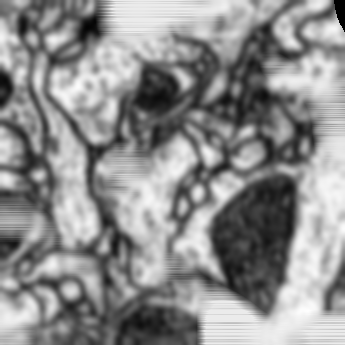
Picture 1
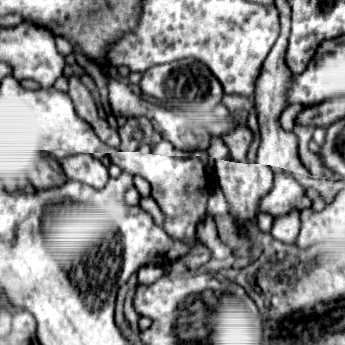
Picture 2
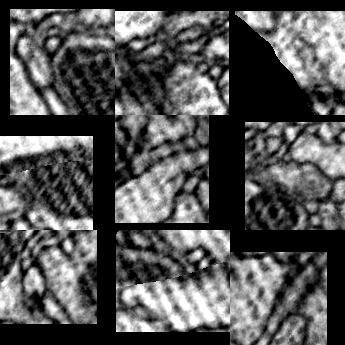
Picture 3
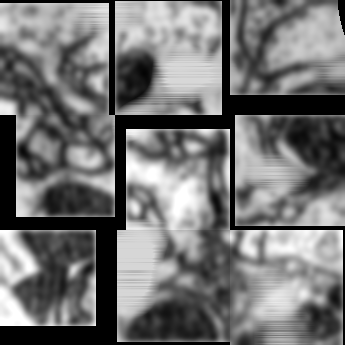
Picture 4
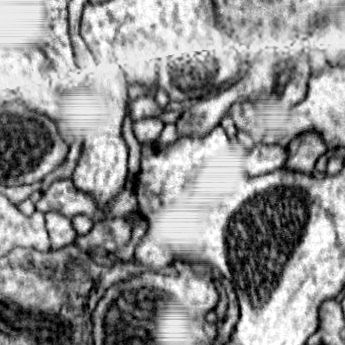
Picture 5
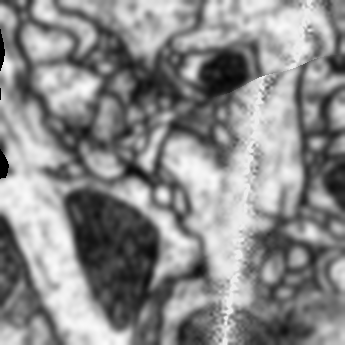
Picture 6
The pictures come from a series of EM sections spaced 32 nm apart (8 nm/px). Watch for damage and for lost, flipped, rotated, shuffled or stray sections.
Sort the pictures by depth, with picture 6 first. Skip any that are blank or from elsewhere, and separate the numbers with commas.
6, 1, 4, 5, 2, 3

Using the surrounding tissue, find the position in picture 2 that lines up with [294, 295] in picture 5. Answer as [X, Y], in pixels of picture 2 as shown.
[57, 305]

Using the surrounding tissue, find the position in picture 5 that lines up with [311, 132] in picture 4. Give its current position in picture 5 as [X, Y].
[29, 138]

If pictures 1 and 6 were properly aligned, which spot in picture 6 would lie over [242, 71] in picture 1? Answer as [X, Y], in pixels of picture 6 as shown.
[134, 70]

